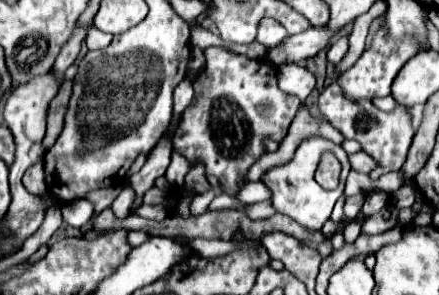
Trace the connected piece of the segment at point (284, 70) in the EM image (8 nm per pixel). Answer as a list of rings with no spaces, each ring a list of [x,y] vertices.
[[[283,64],[279,66],[279,88],[305,100],[315,88],[315,76],[299,64]]]

